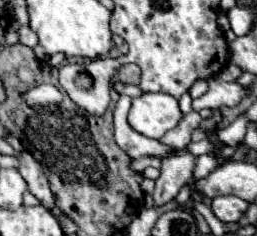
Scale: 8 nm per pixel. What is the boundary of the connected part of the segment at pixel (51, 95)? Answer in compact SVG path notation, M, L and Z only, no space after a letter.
M41 84L23 94L29 106L45 106L45 104L57 104L61 102L61 92L51 84Z

